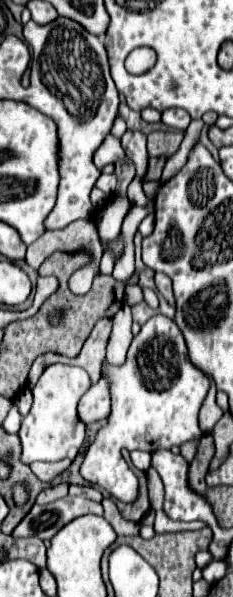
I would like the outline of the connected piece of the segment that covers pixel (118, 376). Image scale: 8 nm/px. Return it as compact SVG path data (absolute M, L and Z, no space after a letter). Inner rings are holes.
M161 314L149 318L141 326L139 334L133 336L125 364L103 364L101 376L109 382L111 412L107 416L107 424L97 432L95 440L85 452L81 474L91 482L91 464L105 462L105 470L101 472L101 478L97 478L97 484L117 500L133 502L137 498L137 490L133 490L133 486L121 486L119 478L115 478L115 446L155 452L159 448L171 450L173 446L181 446L187 440L199 438L203 432L197 424L197 414L207 396L209 378L191 364L185 338L181 336L177 324ZM141 366L157 366L157 382L169 380L169 386L163 390L149 388L141 376Z

